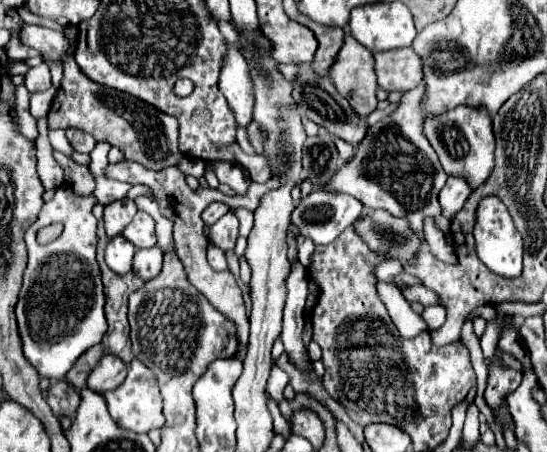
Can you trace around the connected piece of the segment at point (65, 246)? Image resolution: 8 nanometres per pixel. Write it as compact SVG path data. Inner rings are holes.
M62 183L54 191L54 199L50 203L44 203L38 219L34 225L26 231L26 245L28 245L28 265L24 271L24 283L20 289L20 299L16 303L16 319L18 319L18 333L24 347L24 357L30 361L30 365L38 371L40 377L48 379L64 379L74 361L92 345L98 345L108 329L106 323L106 297L104 297L104 285L100 279L100 267L96 261L96 217L92 215L92 207L98 205L98 199L90 195L76 195L72 185ZM50 223L62 223L64 231L62 235L48 243L40 245L36 241L36 233L40 227Z

